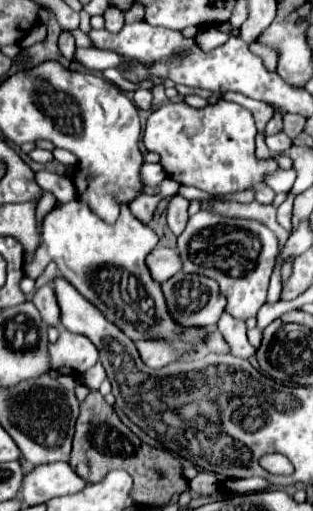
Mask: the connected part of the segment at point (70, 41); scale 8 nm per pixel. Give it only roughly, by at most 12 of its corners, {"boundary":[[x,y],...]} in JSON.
{"boundary":[[64,30],[58,38],[62,56],[74,60],[74,38]]}

